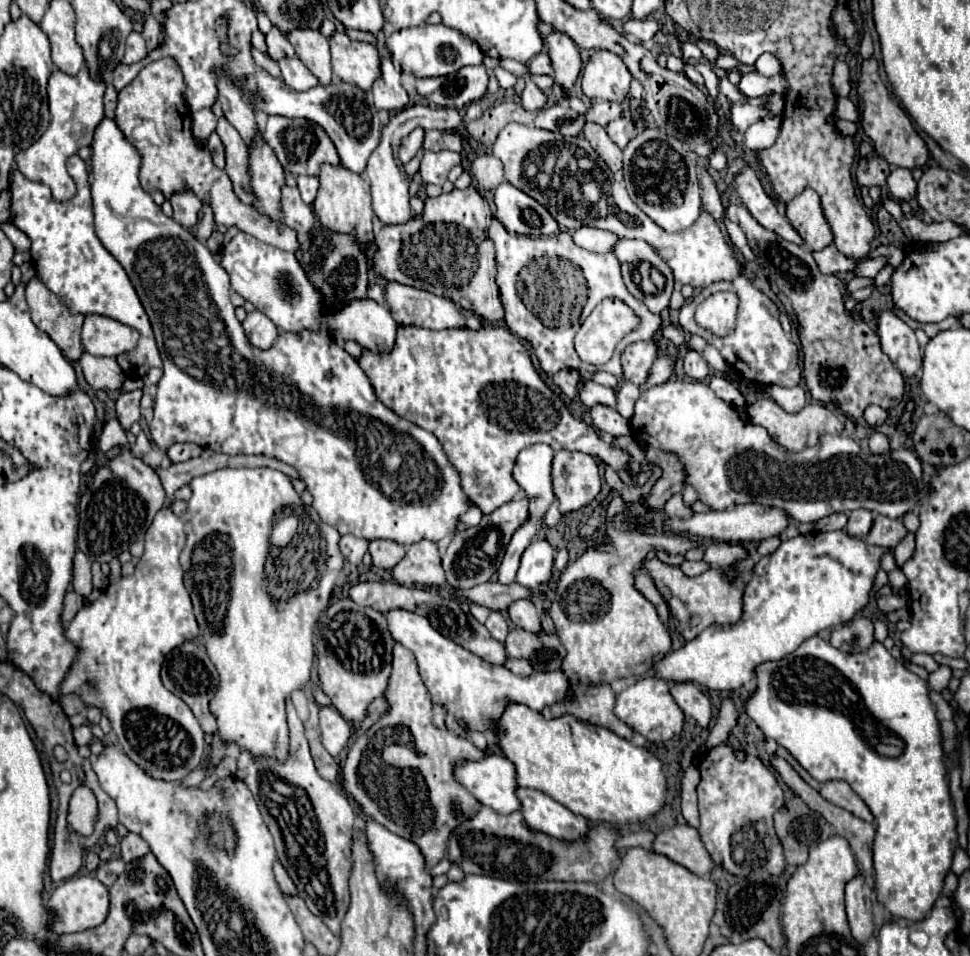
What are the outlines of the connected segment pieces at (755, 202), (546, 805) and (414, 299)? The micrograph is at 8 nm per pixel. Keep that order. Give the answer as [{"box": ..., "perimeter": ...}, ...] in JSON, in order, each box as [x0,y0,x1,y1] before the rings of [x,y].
[{"box":[736,166,802,246],"perimeter":[[[746,166],[744,170],[740,170],[740,174],[736,176],[736,190],[738,190],[744,206],[750,210],[750,214],[756,218],[758,224],[762,224],[766,230],[776,232],[784,240],[790,240],[790,242],[796,242],[802,246],[800,236],[790,226],[790,222],[778,214],[774,202],[766,196],[766,192],[752,168]]]},{"box":[518,788,588,840],"perimeter":[[[518,788],[518,800],[522,804],[520,810],[526,824],[536,832],[544,832],[562,840],[576,840],[588,830],[586,818],[578,818],[566,806],[552,800],[540,790]]]},{"box":[384,282,464,330],"perimeter":[[[388,282],[384,290],[390,314],[398,324],[414,324],[430,330],[464,326],[464,316],[448,298],[416,290],[398,282]]]}]

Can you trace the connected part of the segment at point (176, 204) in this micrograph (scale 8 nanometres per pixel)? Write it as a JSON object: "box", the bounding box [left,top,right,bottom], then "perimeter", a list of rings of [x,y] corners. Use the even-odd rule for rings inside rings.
{"box":[170,192,202,228],"perimeter":[[[180,192],[170,198],[170,204],[174,208],[174,220],[182,224],[184,228],[194,228],[198,224],[198,212],[202,208],[202,202],[192,192]]]}

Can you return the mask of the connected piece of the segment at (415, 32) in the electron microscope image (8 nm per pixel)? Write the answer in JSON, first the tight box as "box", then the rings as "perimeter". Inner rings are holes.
{"box":[386,24,484,78],"perimeter":[[[428,24],[422,28],[406,28],[406,30],[394,32],[386,38],[386,46],[392,54],[392,60],[398,62],[404,72],[414,74],[416,78],[446,76],[446,74],[458,72],[462,66],[482,64],[484,60],[484,54],[478,48],[478,44],[474,44],[462,32],[448,28],[444,24]]]}

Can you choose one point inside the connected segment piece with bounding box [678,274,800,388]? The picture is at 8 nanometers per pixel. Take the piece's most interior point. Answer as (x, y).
(759, 341)

